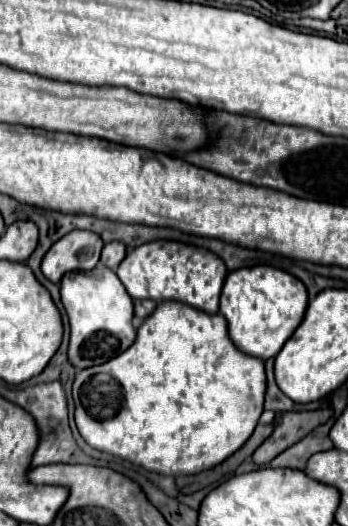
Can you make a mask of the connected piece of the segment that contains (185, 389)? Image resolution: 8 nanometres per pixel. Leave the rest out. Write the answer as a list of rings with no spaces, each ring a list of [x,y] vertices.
[[[161,301],[157,305],[157,309],[143,321],[143,325],[137,329],[137,339],[135,343],[123,351],[121,355],[109,359],[103,365],[95,365],[89,369],[83,369],[77,373],[75,383],[73,383],[73,401],[75,401],[75,423],[77,429],[81,433],[81,437],[95,449],[123,457],[131,463],[137,463],[149,471],[157,471],[161,475],[193,475],[205,469],[211,469],[215,465],[219,465],[221,461],[225,461],[229,455],[233,455],[253,433],[261,413],[263,413],[263,397],[265,397],[265,389],[267,389],[267,377],[265,377],[265,363],[259,357],[251,357],[243,351],[239,351],[233,341],[229,339],[227,333],[227,323],[225,317],[215,313],[203,313],[197,311],[195,307],[177,303],[177,301]]]

